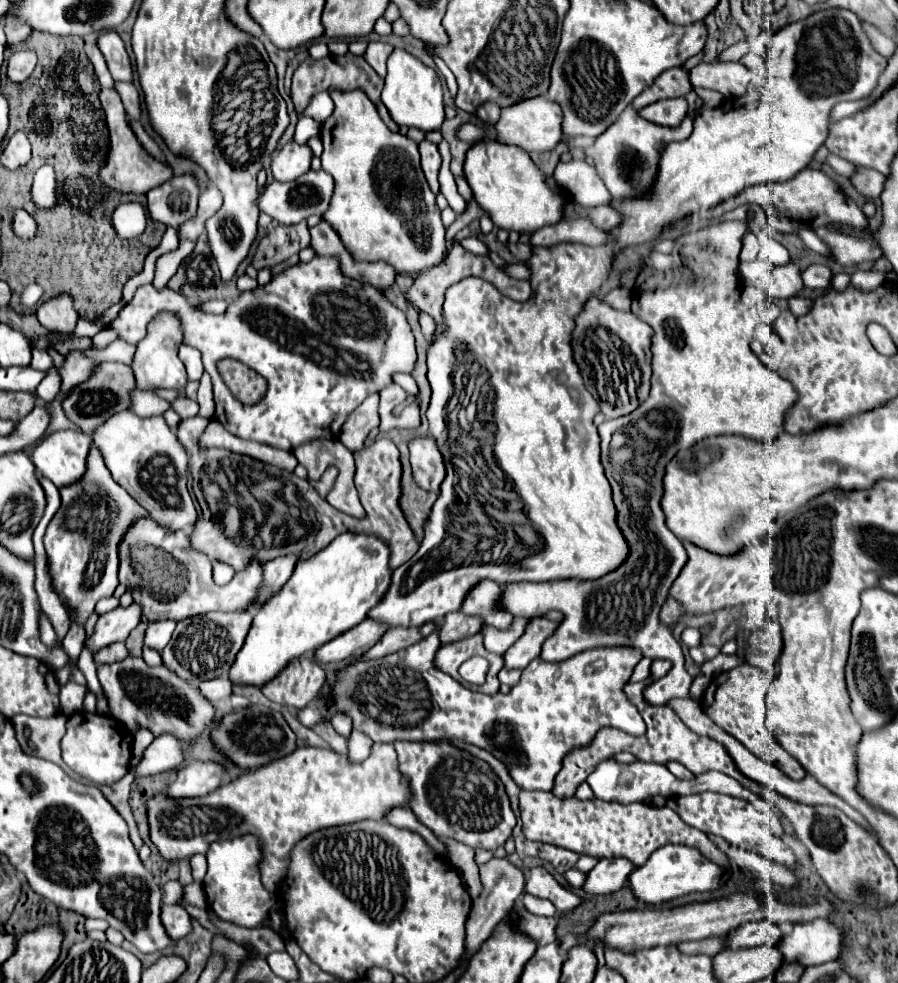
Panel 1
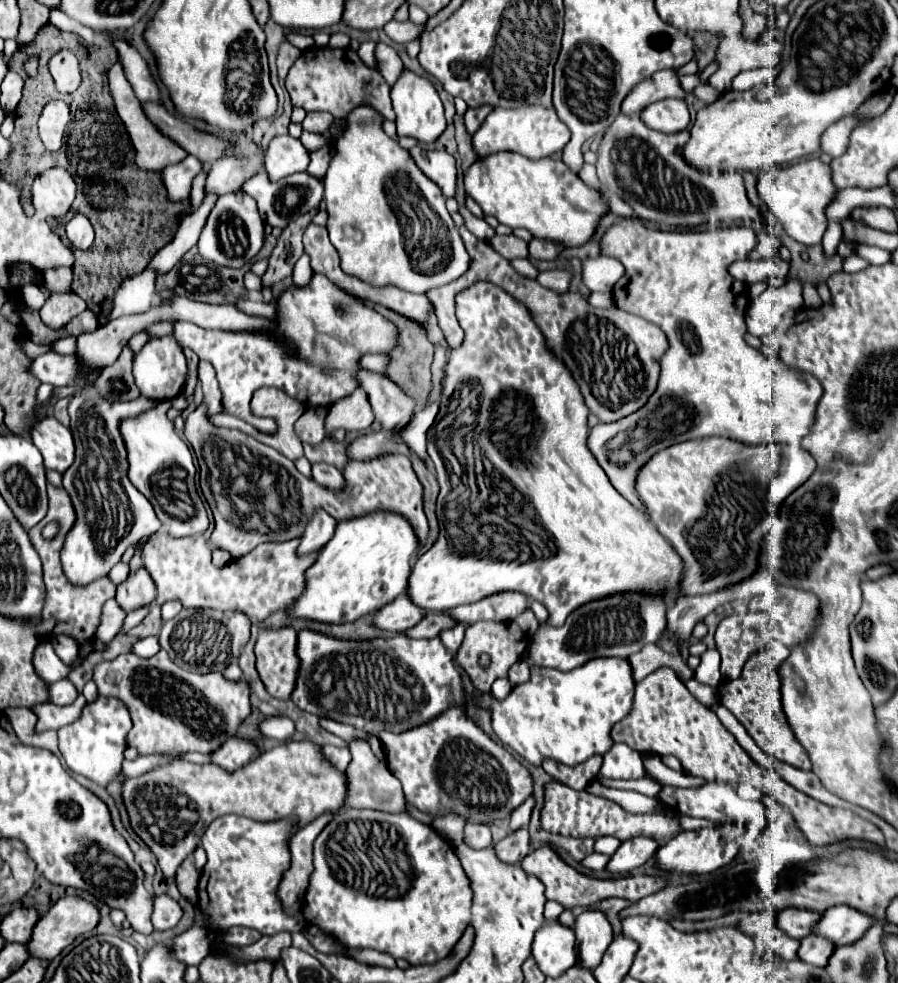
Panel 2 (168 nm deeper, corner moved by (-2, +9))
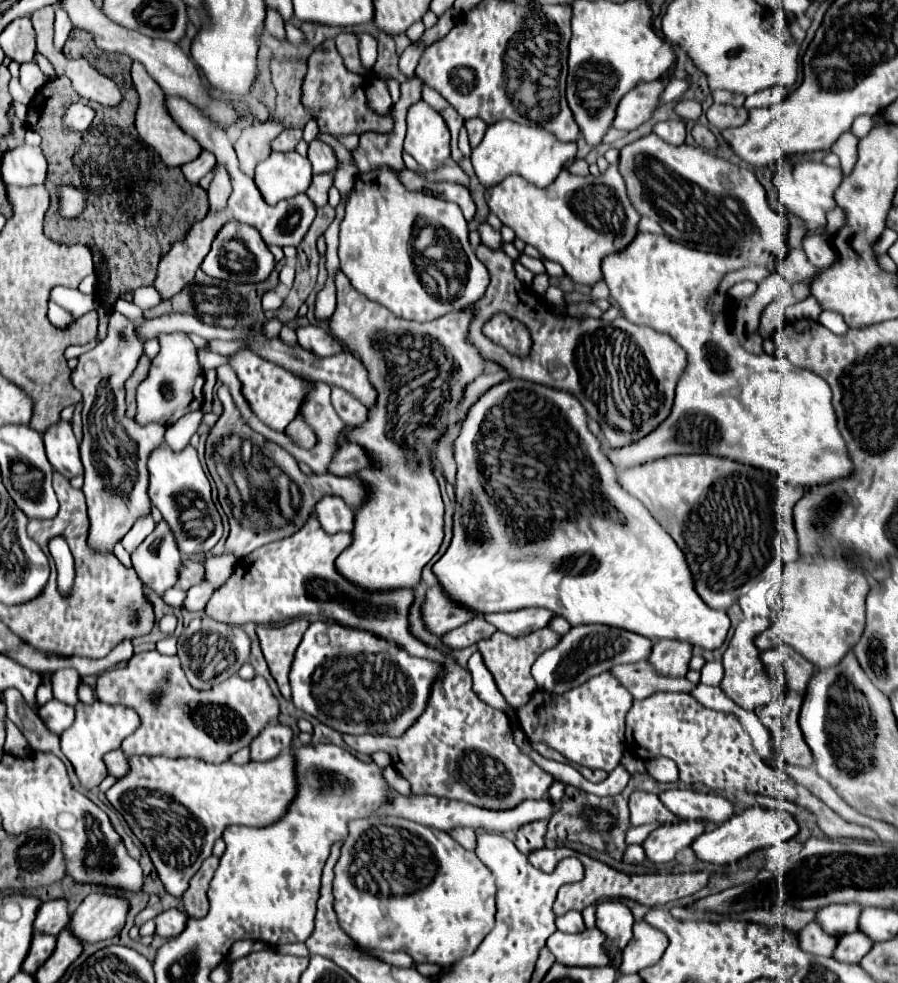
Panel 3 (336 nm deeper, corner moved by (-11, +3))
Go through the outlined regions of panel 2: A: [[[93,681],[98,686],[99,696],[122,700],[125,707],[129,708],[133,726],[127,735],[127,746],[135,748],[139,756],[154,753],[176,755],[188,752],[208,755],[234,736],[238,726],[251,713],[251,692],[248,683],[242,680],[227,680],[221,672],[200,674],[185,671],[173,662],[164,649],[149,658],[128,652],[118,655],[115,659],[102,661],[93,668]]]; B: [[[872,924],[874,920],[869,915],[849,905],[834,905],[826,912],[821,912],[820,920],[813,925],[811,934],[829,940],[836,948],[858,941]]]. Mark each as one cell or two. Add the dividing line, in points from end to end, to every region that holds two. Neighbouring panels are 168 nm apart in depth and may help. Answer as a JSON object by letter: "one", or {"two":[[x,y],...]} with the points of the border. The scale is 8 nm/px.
{"A":"one","B":"one"}

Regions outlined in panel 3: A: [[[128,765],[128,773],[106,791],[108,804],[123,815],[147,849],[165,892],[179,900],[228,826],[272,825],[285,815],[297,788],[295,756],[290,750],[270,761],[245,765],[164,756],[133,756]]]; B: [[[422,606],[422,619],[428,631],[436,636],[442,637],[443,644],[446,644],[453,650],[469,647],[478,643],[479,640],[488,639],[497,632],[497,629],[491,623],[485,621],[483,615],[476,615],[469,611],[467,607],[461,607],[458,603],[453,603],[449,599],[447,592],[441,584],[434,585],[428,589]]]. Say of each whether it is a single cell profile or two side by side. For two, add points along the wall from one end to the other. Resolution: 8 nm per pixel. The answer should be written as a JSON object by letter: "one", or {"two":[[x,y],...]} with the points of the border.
{"A":"one","B":{"two":[[476,615],[458,626],[441,636]]}}

